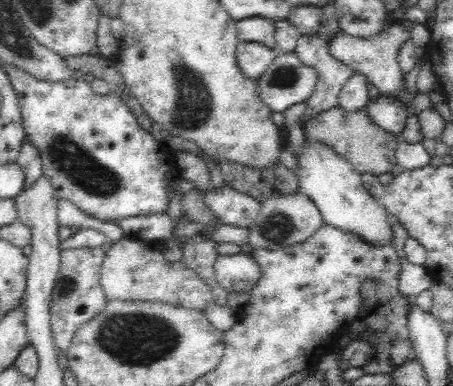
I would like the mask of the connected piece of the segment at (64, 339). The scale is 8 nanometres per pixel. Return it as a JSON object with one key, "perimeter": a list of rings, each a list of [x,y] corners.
{"perimeter":[[[102,246],[68,248],[61,251],[61,266],[53,286],[53,303],[50,303],[51,329],[57,356],[69,352],[79,326],[83,326],[105,310],[107,299],[100,285],[100,272],[106,251]]]}

